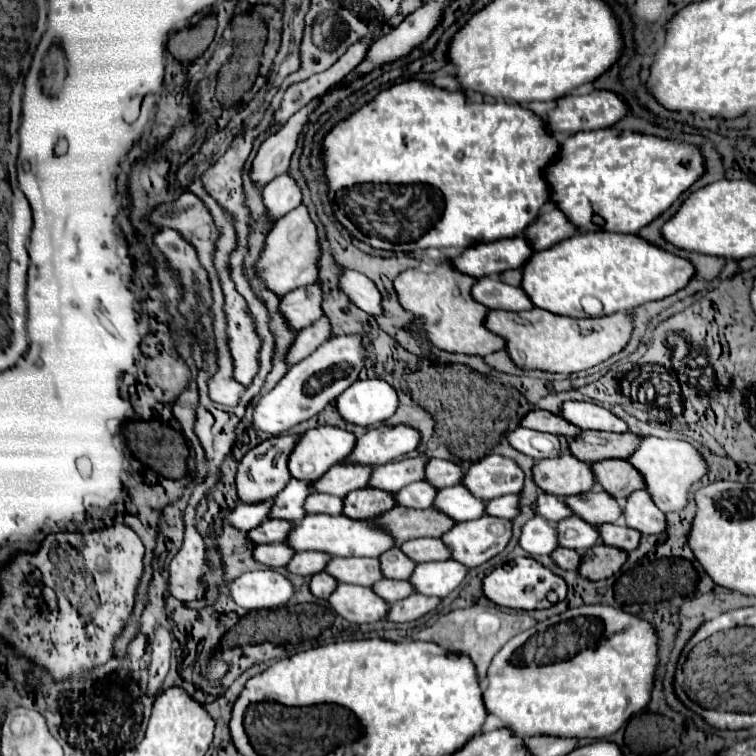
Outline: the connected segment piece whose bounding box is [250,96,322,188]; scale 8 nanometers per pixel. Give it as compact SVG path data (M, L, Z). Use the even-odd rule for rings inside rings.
M316 96L314 100L310 100L310 104L300 108L276 134L272 134L270 138L264 140L264 144L260 146L260 150L254 158L254 166L250 172L250 176L258 188L264 188L274 176L284 174L288 170L290 158L298 144L298 138L300 138L304 126L310 122L310 114L320 104L322 104L322 96Z

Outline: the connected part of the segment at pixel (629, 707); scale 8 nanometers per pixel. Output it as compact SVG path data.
M588 604L588 606L580 606L576 608L576 612L588 612L586 616L596 616L604 622L604 634L600 638L600 642L597 642L597 646L594 648L586 648L582 652L578 652L578 656L570 658L570 660L564 660L564 662L558 662L558 664L526 664L526 668L518 668L518 664L514 664L514 652L518 652L518 648L522 648L526 636L532 636L532 632L524 634L522 636L522 642L518 638L510 640L492 660L490 664L490 672L488 672L488 688L484 690L484 702L486 702L486 708L490 714L496 714L498 718L502 718L510 730L514 730L516 736L520 738L528 738L532 734L548 734L548 736L576 736L576 738L606 738L610 734L614 734L616 730L620 730L628 720L630 716L634 716L636 712L644 710L650 702L650 696L652 696L652 688L654 688L654 680L656 680L656 666L658 666L658 632L656 632L656 626L650 624L648 620L640 618L640 616L634 616L630 612L626 612L624 608L610 608L610 604Z

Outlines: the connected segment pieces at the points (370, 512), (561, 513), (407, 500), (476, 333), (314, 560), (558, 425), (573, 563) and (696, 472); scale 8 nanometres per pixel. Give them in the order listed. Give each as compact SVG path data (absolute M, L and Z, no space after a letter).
M360 488L344 498L344 514L358 520L376 520L394 508L394 494L378 488Z
M542 492L542 494L538 496L538 514L540 514L542 518L546 518L546 520L550 520L550 522L556 524L556 522L568 518L568 516L574 514L574 512L570 512L570 508L566 508L564 498L550 496L550 494Z
M420 480L420 482L408 484L400 492L396 492L396 500L400 506L428 508L428 506L432 506L436 494L438 494L438 488L434 488L428 480Z
M444 262L432 272L422 272L418 268L408 268L406 272L400 272L398 278L394 280L394 288L400 304L406 310L410 310L414 316L424 316L426 338L434 346L446 352L488 356L496 350L502 350L506 346L506 340L502 340L502 336L490 332L484 326L486 314L490 310L472 298L472 286L476 282L478 278L466 276L458 272L454 266L450 266L450 262Z
M298 552L286 566L288 572L302 574L302 576L314 576L326 568L326 564L332 560L332 556L326 556L326 552Z
M532 410L524 420L522 426L540 430L540 432L552 432L556 436L566 436L566 438L576 438L580 436L580 430L574 428L568 420L562 420L562 416L556 416L548 410Z
M556 548L550 556L564 570L578 570L578 564L582 564L582 552L574 552L572 548Z
M642 436L640 446L636 448L634 456L628 458L628 462L644 476L646 490L662 512L680 512L682 508L686 508L690 488L710 472L710 466L706 464L696 446L692 446L686 440L672 438L662 440L654 436Z

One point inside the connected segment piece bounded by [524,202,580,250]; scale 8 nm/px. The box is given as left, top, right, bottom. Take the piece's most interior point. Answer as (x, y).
(552, 226)

